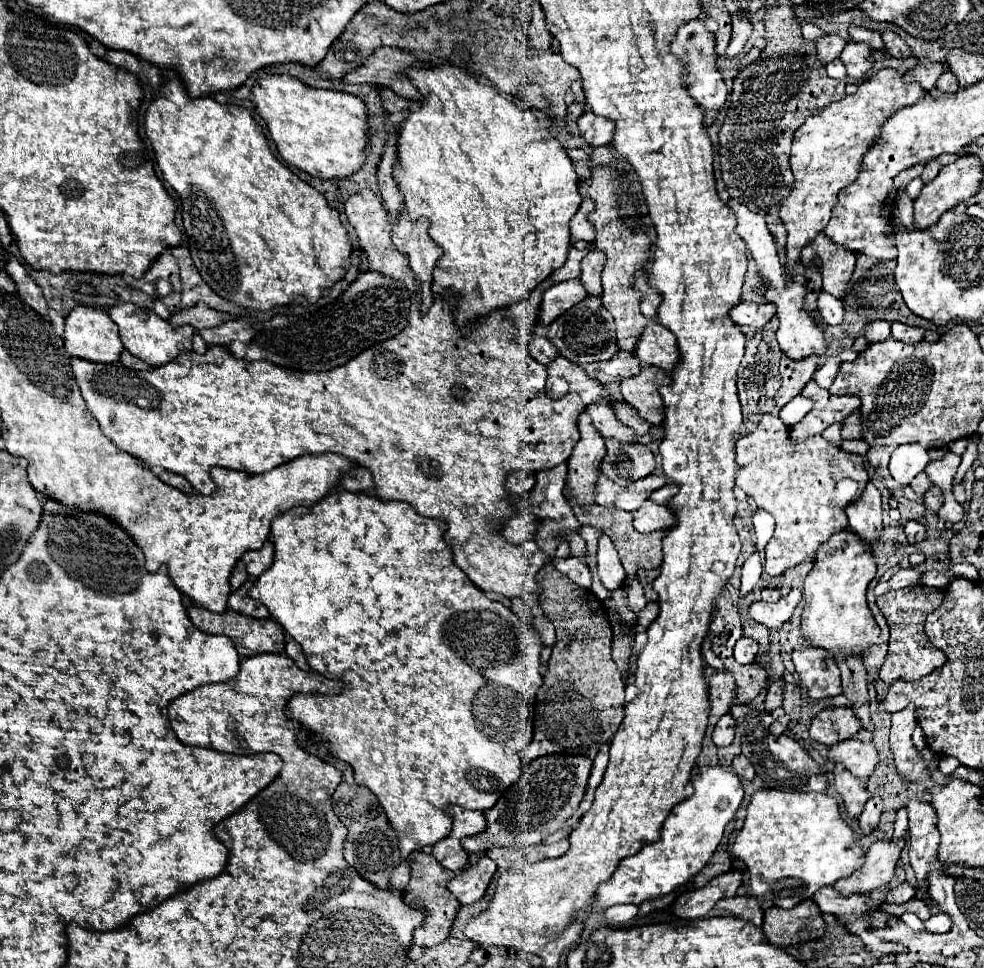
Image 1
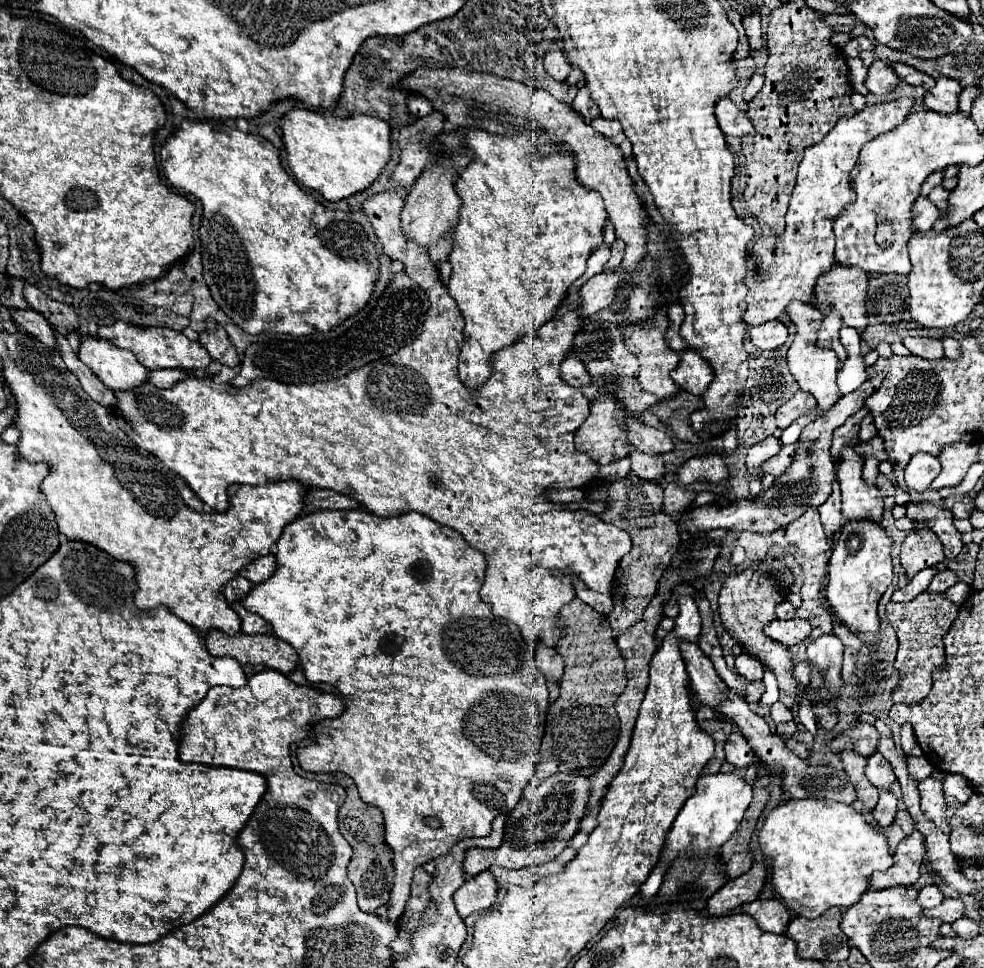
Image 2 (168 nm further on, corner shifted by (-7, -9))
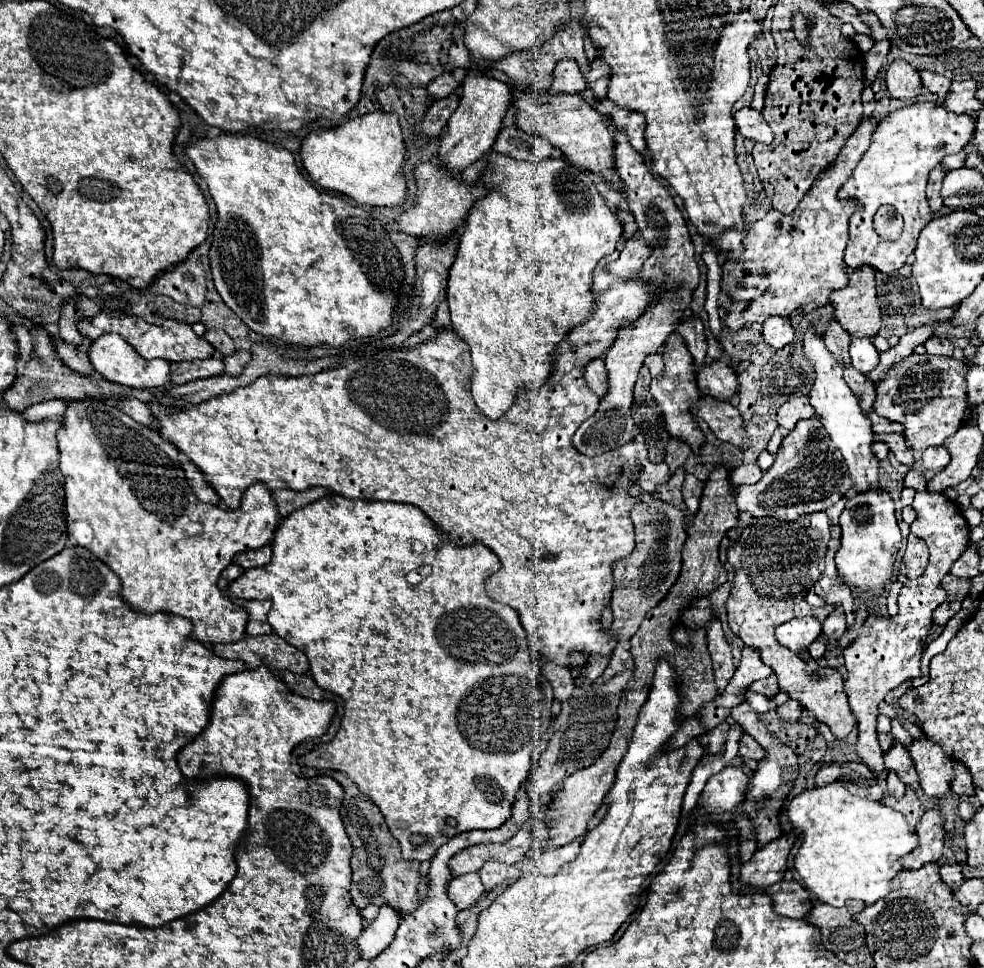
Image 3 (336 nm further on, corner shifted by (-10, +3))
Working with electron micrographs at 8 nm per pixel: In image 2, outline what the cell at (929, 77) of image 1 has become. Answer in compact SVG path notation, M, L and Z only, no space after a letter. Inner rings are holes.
M939 76L935 86L925 94L923 102L925 102L925 106L929 106L935 112L949 114L959 108L957 106L959 92L961 92L961 84L957 80L947 78L947 76Z

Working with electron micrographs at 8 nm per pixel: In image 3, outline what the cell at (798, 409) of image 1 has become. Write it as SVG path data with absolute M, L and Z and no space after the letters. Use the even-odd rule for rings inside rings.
M854 338L850 344L850 358L852 366L862 374L870 374L880 362L880 354L870 338Z

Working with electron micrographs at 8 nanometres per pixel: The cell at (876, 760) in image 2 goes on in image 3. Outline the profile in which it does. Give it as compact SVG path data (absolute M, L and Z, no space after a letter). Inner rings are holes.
M896 744L888 754L884 754L884 762L886 762L886 768L894 770L904 784L918 782L918 772L916 772L914 760L910 758L908 750L902 744Z

